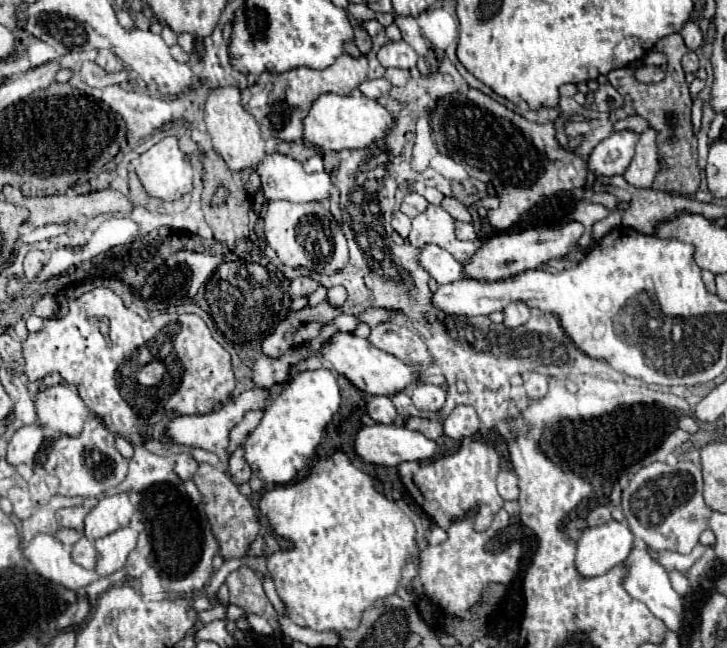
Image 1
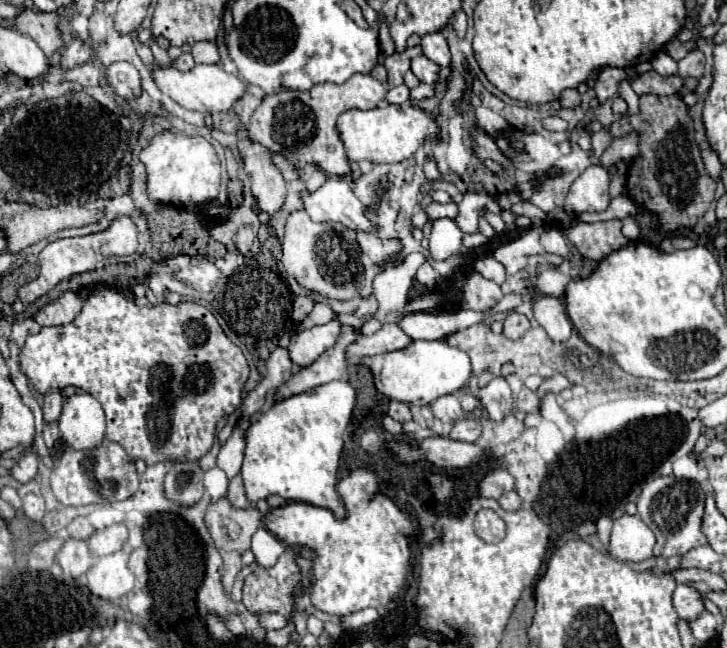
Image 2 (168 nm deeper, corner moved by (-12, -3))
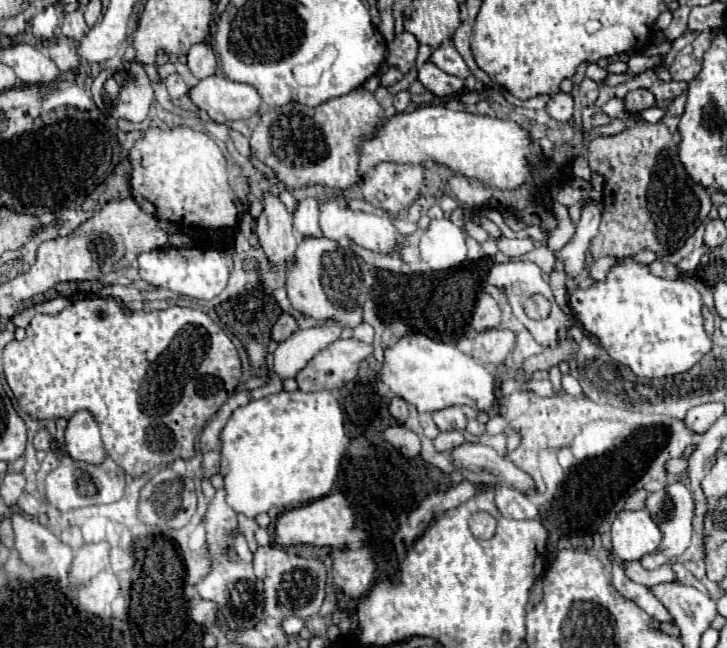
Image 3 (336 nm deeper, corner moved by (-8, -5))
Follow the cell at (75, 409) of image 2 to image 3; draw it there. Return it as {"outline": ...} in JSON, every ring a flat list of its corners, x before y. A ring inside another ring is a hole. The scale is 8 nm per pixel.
{"outline":[[80,409,68,419,64,431,64,447,76,461,100,463,100,459,106,457,96,417,90,411]]}

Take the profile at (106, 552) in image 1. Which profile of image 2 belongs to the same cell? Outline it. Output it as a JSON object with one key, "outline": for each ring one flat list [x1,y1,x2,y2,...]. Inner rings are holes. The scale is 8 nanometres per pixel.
{"outline":[[128,551,106,555,86,573,92,595,112,601,132,591,134,575,128,569,128,555]]}

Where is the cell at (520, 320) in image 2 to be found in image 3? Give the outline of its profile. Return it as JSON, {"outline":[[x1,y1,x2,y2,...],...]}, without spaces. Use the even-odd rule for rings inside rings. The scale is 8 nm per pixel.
{"outline":[[490,329,484,333,478,333,472,339,474,345,474,357,478,357,484,365,502,365,512,351,516,343,516,333,512,329]]}

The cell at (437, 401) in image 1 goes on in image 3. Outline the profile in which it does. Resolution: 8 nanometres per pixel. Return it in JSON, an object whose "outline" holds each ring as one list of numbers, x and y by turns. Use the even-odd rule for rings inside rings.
{"outline":[[458,405,434,411,432,417,434,417,434,423,438,425,440,431,450,431,450,429,460,429,462,431,466,427,466,415,462,413,462,409]]}

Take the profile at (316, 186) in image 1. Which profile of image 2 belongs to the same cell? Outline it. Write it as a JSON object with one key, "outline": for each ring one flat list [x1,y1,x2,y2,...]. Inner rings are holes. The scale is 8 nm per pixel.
{"outline":[[328,177,316,193,302,195,306,213,318,223,340,223,352,231,376,233,376,225,364,217,360,199,342,177]]}

